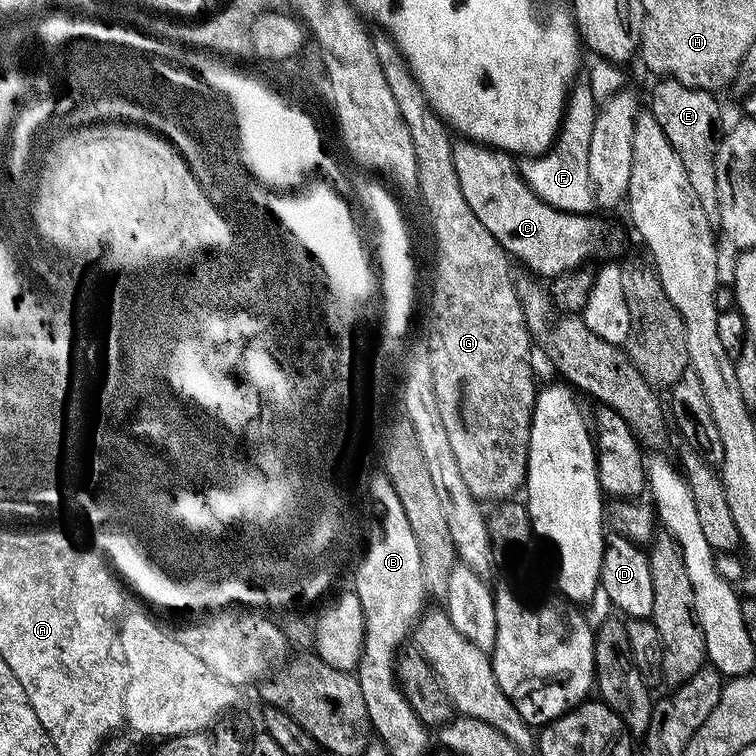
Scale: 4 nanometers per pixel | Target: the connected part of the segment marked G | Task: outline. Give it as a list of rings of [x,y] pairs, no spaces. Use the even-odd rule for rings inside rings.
[[[383,39],[375,41],[378,62],[414,142],[418,192],[424,195],[424,208],[428,211],[432,236],[436,239],[436,265],[432,268],[432,325],[428,328],[426,347],[430,370],[434,370],[434,398],[438,402],[438,414],[442,414],[442,426],[446,426],[446,438],[450,438],[450,450],[454,450],[454,458],[458,458],[458,470],[468,493],[480,502],[508,498],[516,494],[519,488],[521,491],[525,487],[528,475],[530,426],[538,391],[538,383],[532,377],[532,364],[528,361],[528,355],[534,352],[534,341],[524,321],[510,257],[494,234],[478,222],[474,210],[470,210],[462,195],[462,185],[458,183],[458,173],[454,170],[453,133],[433,110],[407,60],[401,56],[400,49],[391,39]]]

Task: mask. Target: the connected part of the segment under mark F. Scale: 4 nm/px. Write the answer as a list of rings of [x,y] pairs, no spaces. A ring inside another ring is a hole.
[[[587,82],[573,83],[564,110],[564,122],[555,144],[540,156],[525,159],[522,164],[524,181],[542,197],[545,202],[563,212],[587,213],[594,204],[594,192],[587,174],[587,151],[593,133],[598,105]]]

